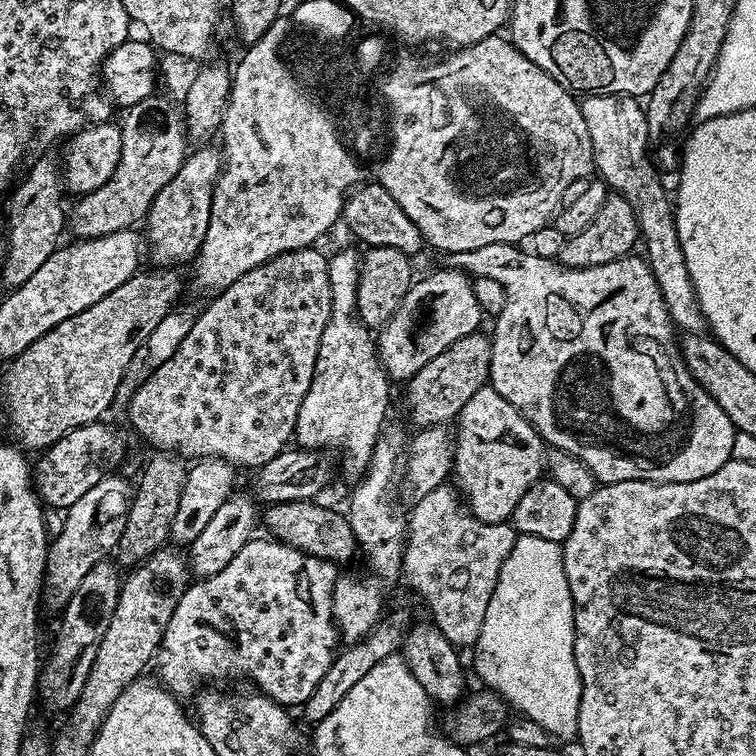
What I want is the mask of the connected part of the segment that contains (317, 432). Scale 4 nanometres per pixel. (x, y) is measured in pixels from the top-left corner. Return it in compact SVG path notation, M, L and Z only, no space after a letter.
M344 248L341 252L331 253L328 261L330 274L330 318L326 322L326 330L322 330L322 342L318 342L318 358L314 366L314 378L310 382L310 390L306 390L306 398L302 398L302 406L298 406L296 431L294 440L301 448L313 450L329 450L341 448L344 451L344 472L351 478L359 478L368 470L372 461L376 439L385 427L384 415L388 412L388 371L380 363L377 356L377 341L373 333L360 321L356 311L358 306L358 278L362 256L352 248Z

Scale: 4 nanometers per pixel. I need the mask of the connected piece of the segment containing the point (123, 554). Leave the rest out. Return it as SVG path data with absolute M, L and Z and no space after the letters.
M161 451L152 455L156 456L150 457L148 465L141 470L140 481L135 481L125 530L122 532L120 545L114 552L115 559L128 570L135 568L147 556L154 555L158 549L169 543L171 522L177 513L188 474L189 465L185 457L174 452Z

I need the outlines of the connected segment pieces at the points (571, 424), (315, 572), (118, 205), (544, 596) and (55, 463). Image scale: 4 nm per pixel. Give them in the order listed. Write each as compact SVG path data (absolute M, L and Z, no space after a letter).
M494 242L494 246L478 246L478 250L469 252L449 252L443 255L443 265L449 269L461 269L473 277L485 276L494 278L494 282L502 282L502 290L508 297L502 306L502 314L494 318L496 329L490 332L492 353L490 354L490 386L506 398L529 420L536 433L544 439L545 445L561 448L566 454L578 458L595 474L600 484L613 484L623 480L652 480L655 484L670 482L694 482L698 478L706 478L706 474L714 474L718 466L732 459L736 427L730 422L726 410L718 406L714 398L695 380L684 364L684 357L678 343L678 332L674 327L670 314L664 305L662 290L658 290L658 282L650 270L647 259L643 255L629 254L621 260L606 262L602 266L589 268L566 268L555 259L538 257L531 250L514 244Z
M253 538L249 540L234 558L230 558L230 566L218 570L218 574L206 576L189 583L188 588L182 594L178 606L174 610L174 618L170 618L170 626L166 626L166 634L160 639L160 651L158 653L158 665L160 664L160 673L158 679L167 688L173 696L181 701L188 702L201 691L203 680L232 680L235 676L245 676L245 681L251 682L264 696L269 696L276 704L285 706L303 706L307 704L310 694L314 694L314 689L318 687L318 682L330 670L338 651L338 633L336 630L336 621L332 619L332 599L334 598L334 582L338 575L337 565L331 560L319 560L317 556L308 556L297 548L291 548L275 538L268 540L259 540Z
M160 94L147 96L145 100L140 100L137 102L133 108L127 109L123 115L124 120L122 119L122 123L120 124L120 133L122 134L122 152L118 158L116 169L114 170L112 177L109 178L105 184L98 186L98 190L83 193L83 195L77 199L80 201L78 201L77 204L73 206L73 208L71 205L70 232L73 232L73 237L92 240L96 236L105 236L106 234L114 234L115 232L122 232L131 229L133 226L136 226L132 224L138 223L139 220L141 223L141 221L147 217L150 206L154 202L154 198L158 198L158 190L162 190L162 188L166 186L168 182L170 182L170 178L174 178L174 174L178 174L178 170L182 166L182 162L184 161L185 156L187 156L190 151L190 137L184 127L184 117L182 115L181 109L177 107L177 105L175 108L175 106L172 105L170 101L163 100L163 98L160 97Z
M517 535L506 562L502 562L498 586L494 586L494 594L490 594L490 606L486 606L486 618L474 645L476 672L484 683L481 685L497 692L515 711L517 708L523 719L538 722L549 737L571 741L578 730L578 706L582 694L574 658L575 637L574 602L566 582L563 547L546 538Z
M104 423L78 426L39 453L40 461L34 464L34 487L49 509L67 510L100 479L117 469L114 467L124 456L124 440L118 429Z

